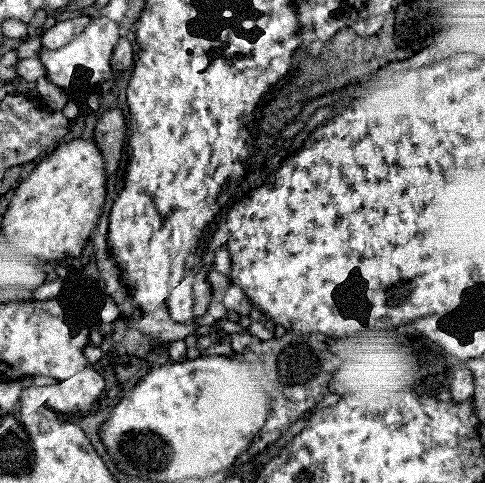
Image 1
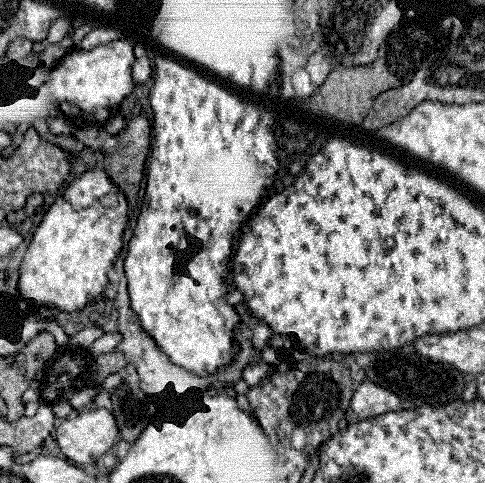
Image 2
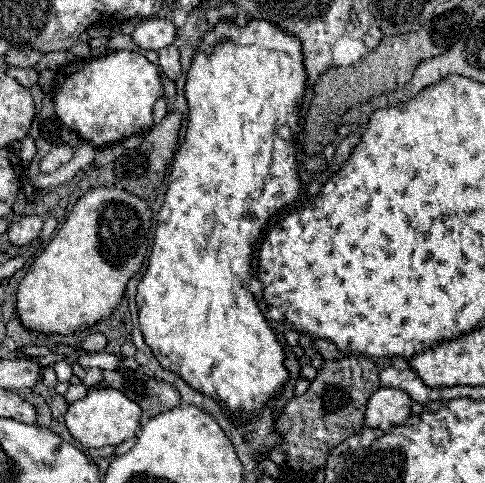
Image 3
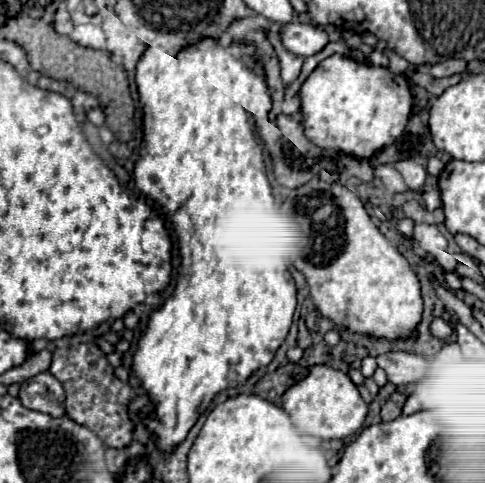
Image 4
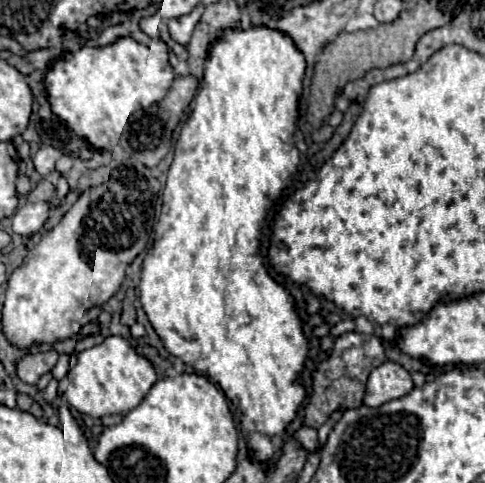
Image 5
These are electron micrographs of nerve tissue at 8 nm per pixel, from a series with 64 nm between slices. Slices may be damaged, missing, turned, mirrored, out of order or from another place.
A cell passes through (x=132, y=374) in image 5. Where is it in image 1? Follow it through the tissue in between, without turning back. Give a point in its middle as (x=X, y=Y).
(x=74, y=389)

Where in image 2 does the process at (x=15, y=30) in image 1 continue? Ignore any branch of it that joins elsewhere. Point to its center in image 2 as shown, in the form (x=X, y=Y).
(x=19, y=49)

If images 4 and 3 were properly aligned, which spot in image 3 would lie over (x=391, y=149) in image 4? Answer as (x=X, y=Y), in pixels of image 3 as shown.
(x=69, y=139)

